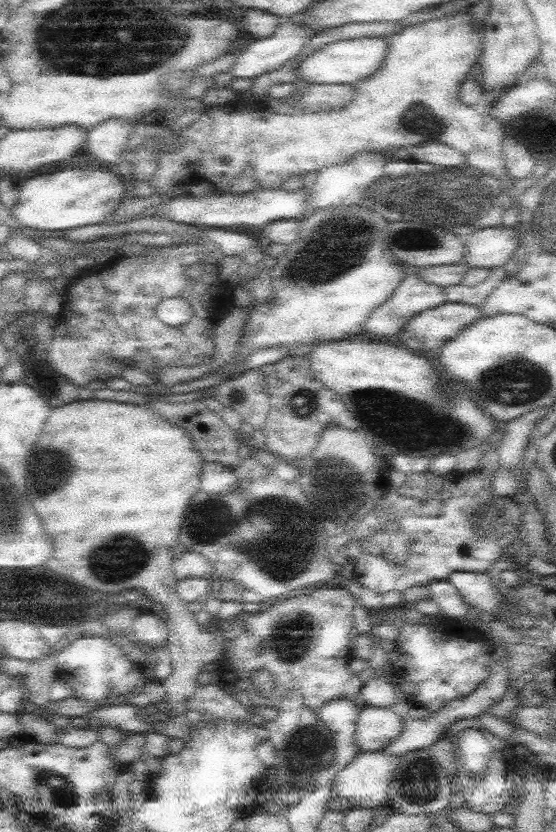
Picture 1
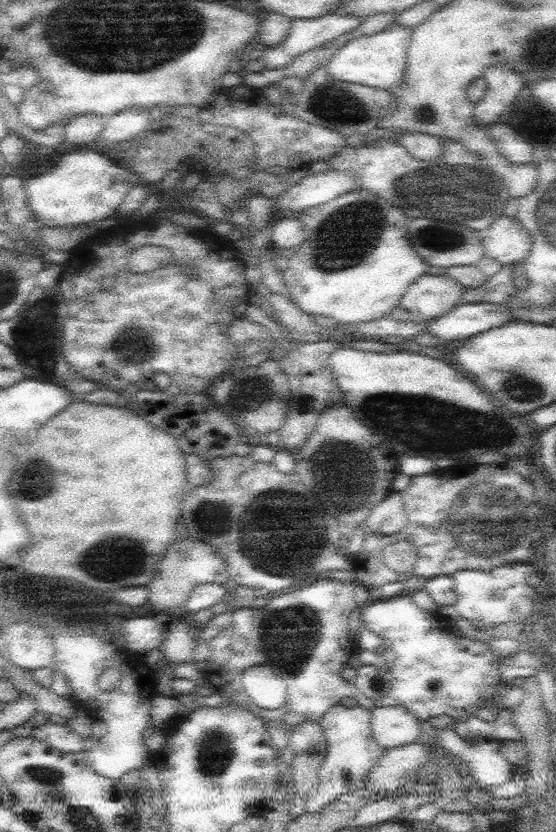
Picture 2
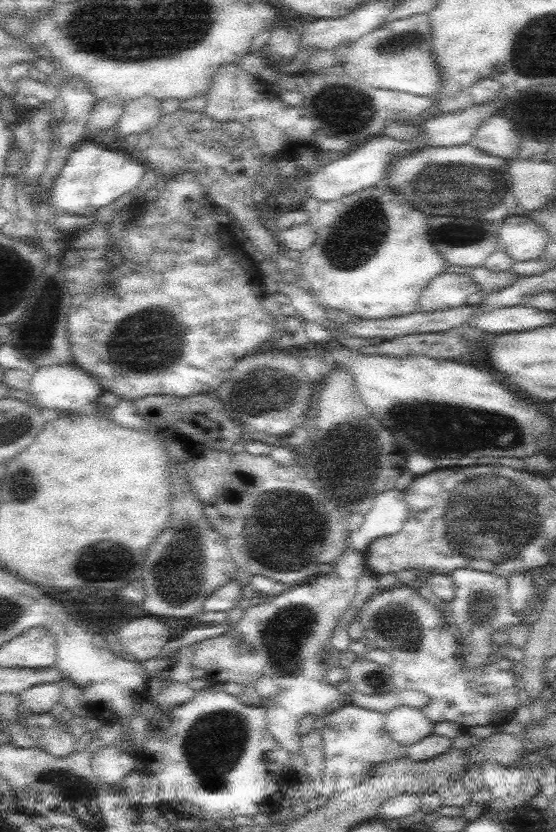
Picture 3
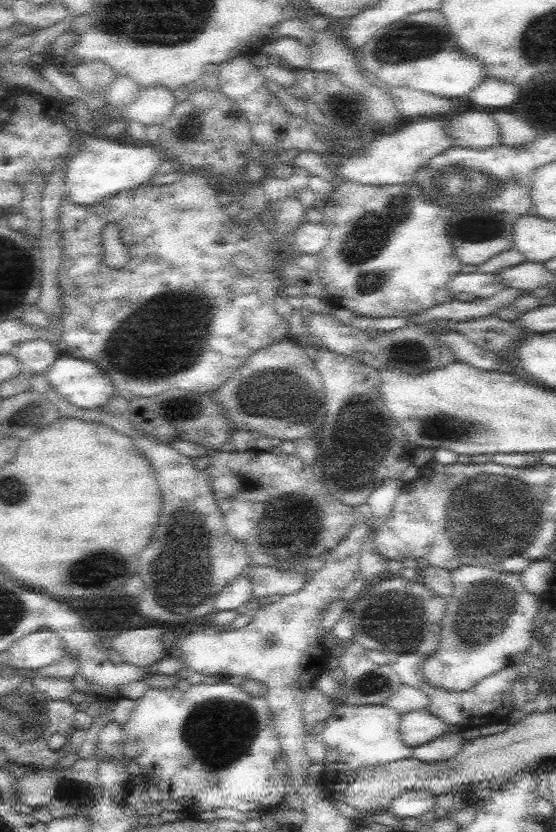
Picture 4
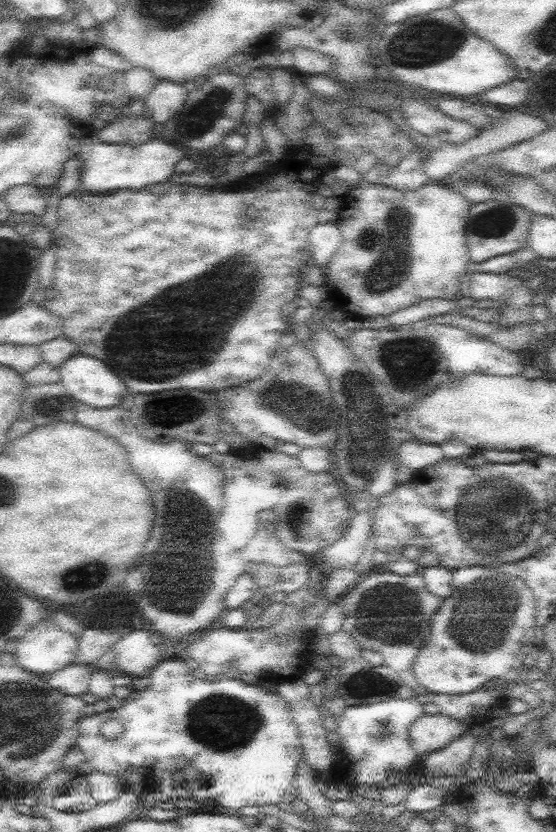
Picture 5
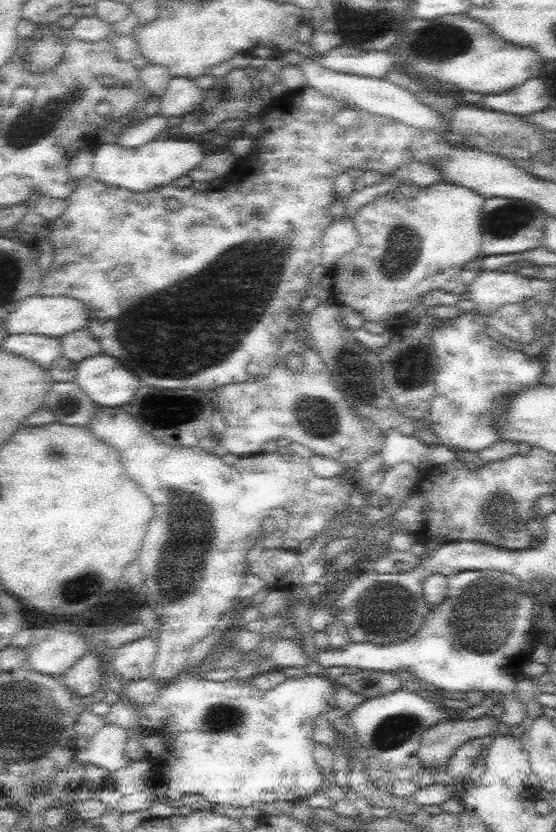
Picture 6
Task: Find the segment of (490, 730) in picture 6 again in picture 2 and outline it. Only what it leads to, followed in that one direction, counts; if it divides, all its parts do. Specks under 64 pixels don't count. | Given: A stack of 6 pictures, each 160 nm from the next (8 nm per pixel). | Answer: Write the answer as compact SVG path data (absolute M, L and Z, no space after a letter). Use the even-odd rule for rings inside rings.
M402 706L377 707L370 716L373 737L386 750L416 742L421 736L420 719Z

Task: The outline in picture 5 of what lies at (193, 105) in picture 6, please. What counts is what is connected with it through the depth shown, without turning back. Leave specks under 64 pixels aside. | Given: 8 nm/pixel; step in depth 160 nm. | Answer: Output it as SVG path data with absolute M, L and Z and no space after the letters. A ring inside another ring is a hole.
M160 81L146 97L146 112L156 123L170 120L187 102L188 91L183 84Z

